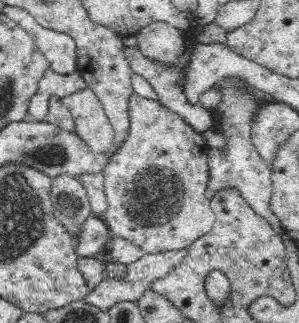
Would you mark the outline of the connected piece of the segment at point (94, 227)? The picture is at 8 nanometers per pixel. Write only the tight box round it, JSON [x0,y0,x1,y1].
[75,216,112,257]

